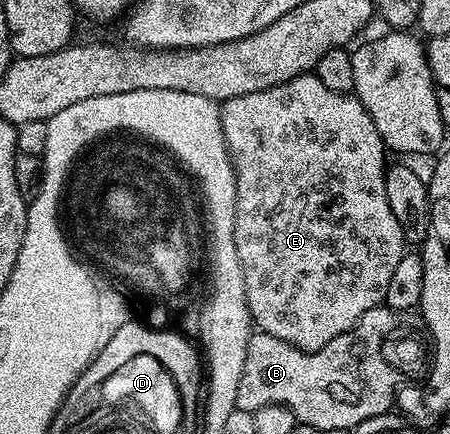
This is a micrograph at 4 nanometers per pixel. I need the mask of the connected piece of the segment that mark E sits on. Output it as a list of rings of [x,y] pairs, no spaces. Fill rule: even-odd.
[[[315,73],[299,75],[285,83],[262,89],[258,93],[246,93],[242,97],[227,99],[219,104],[224,144],[232,156],[232,168],[236,174],[236,208],[234,209],[234,245],[238,249],[238,261],[242,265],[242,277],[246,285],[246,301],[257,328],[278,341],[286,341],[303,351],[317,351],[322,345],[330,345],[334,337],[342,337],[356,326],[370,309],[381,306],[386,288],[398,261],[406,254],[406,240],[402,225],[390,209],[386,193],[386,148],[370,113],[360,104],[355,94],[344,94],[327,88]]]

